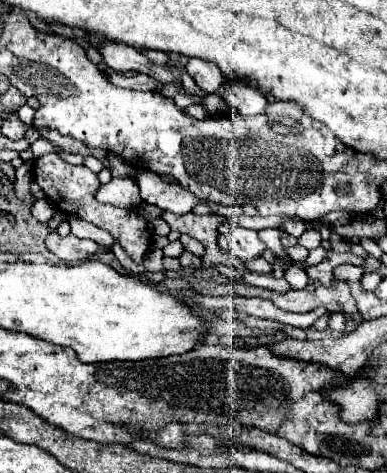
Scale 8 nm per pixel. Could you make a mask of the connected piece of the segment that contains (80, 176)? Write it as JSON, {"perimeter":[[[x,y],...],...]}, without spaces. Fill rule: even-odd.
{"perimeter":[[[47,154],[43,158],[37,158],[33,162],[33,172],[35,172],[35,182],[41,186],[41,190],[45,192],[45,196],[55,204],[55,208],[59,208],[65,214],[77,216],[85,222],[91,222],[103,230],[107,230],[119,244],[121,248],[127,252],[127,256],[141,264],[143,256],[149,250],[151,244],[151,234],[147,228],[147,222],[143,218],[139,218],[139,214],[135,210],[129,208],[117,208],[117,206],[109,206],[109,204],[101,204],[95,200],[95,192],[101,186],[97,180],[97,174],[91,172],[85,166],[73,166],[63,162],[57,154]]]}

